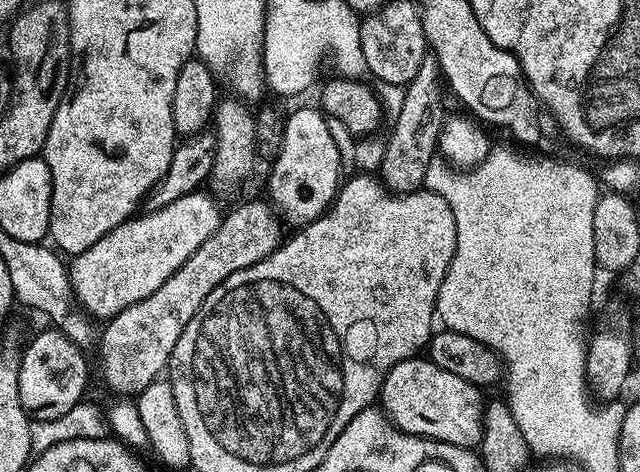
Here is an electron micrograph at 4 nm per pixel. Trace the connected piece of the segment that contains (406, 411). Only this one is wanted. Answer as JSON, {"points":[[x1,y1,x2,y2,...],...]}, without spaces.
{"points":[[427,357,400,361,385,377,379,401,382,410,397,428,407,434,444,442,447,439,455,439,455,419,451,419,451,415,455,417,455,411,461,409,471,411,471,403,479,393,473,393,473,389,469,389,469,383,463,385,463,379,459,376,453,379,452,373,445,375,445,371,441,373,441,369,435,371,436,367]]}

